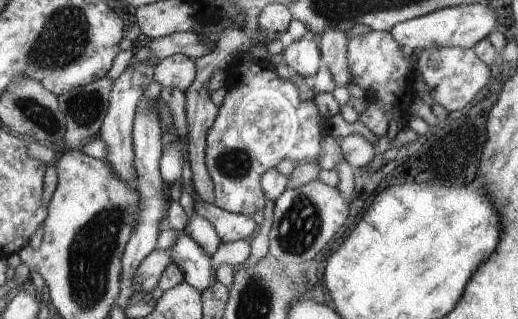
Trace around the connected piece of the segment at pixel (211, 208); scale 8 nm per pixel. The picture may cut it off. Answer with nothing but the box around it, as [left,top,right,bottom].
[191,186,259,243]

